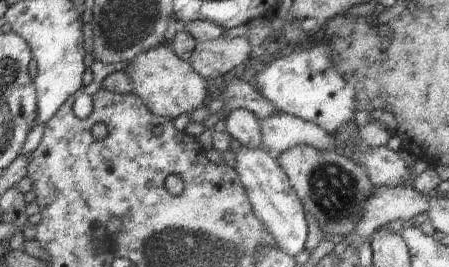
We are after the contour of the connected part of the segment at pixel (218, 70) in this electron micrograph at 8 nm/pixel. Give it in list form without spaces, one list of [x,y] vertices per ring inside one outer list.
[[[245,37],[216,38],[198,41],[189,64],[199,76],[212,85],[219,76],[231,72],[242,63],[251,62],[251,44]]]

